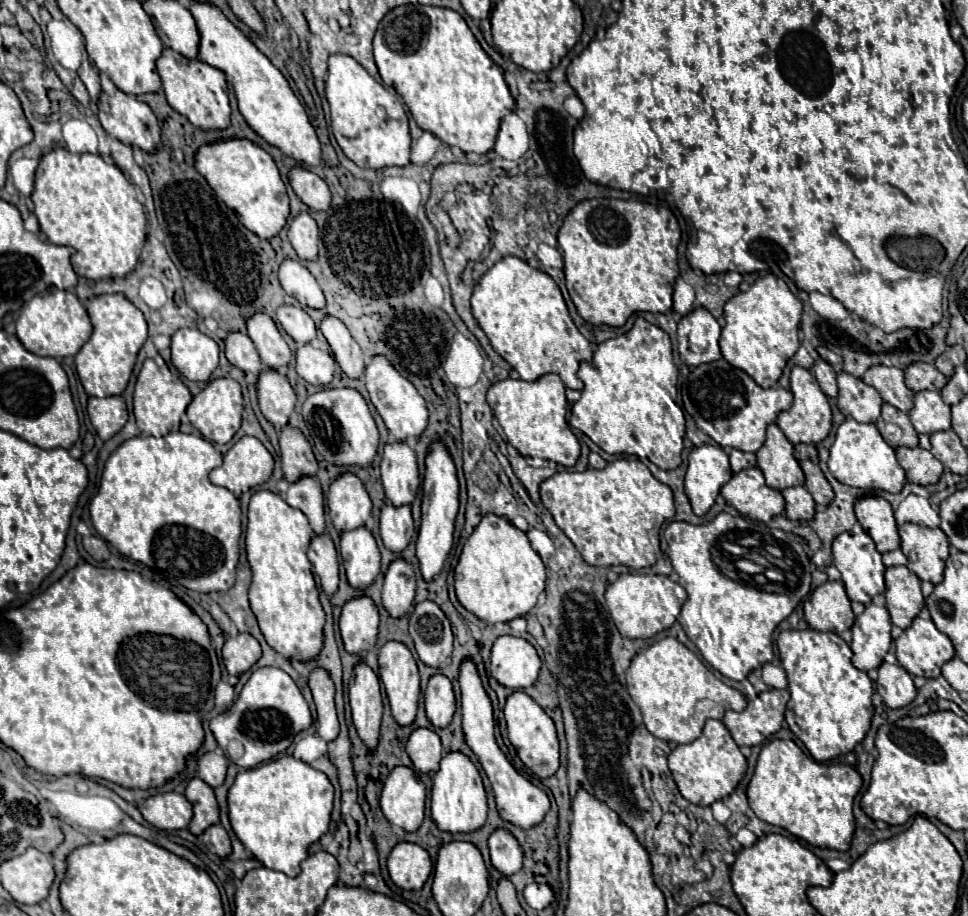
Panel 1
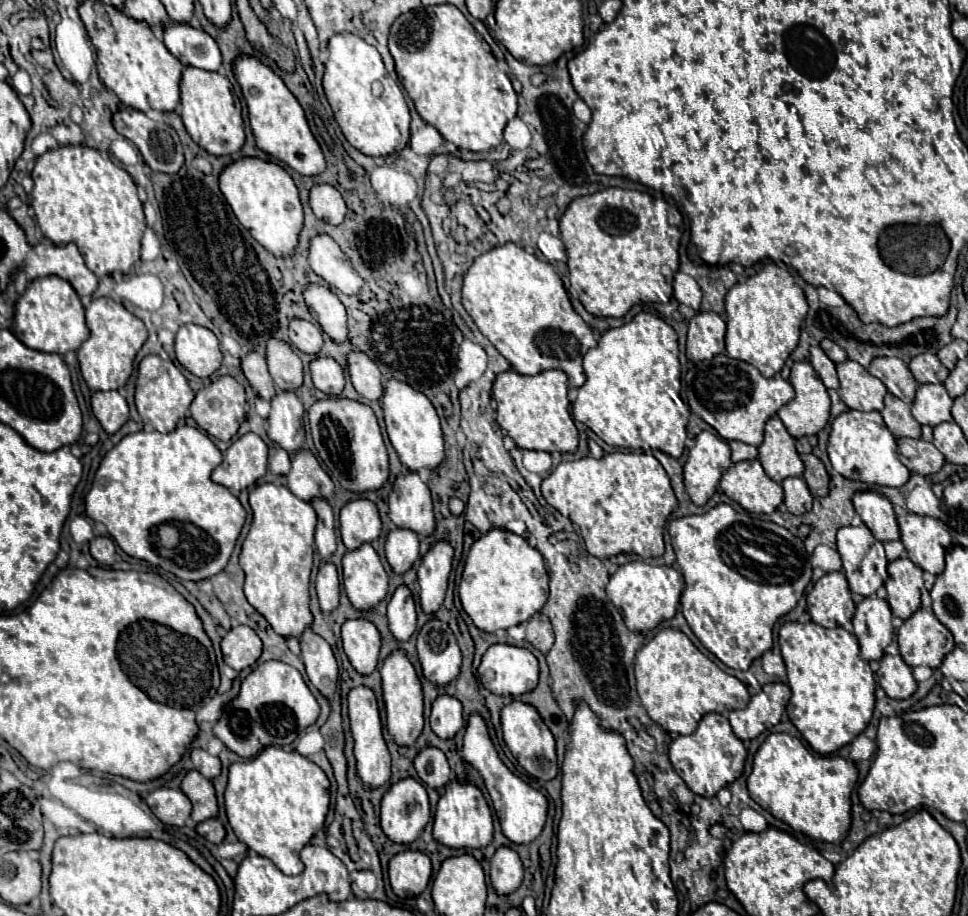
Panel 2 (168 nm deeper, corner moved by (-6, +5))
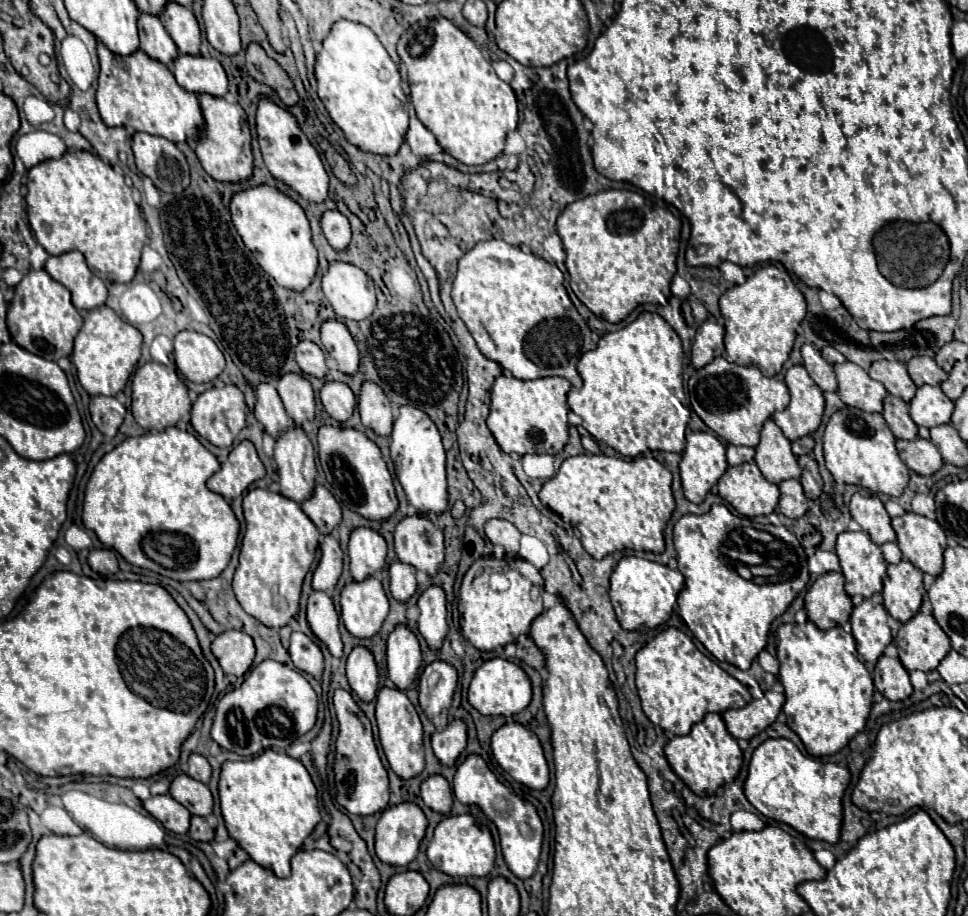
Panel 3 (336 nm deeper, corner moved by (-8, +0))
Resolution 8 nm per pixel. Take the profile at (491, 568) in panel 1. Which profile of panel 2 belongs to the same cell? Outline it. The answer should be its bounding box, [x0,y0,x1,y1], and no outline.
[458,527,548,633]

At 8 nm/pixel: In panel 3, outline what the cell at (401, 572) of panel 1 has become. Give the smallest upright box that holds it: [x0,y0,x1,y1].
[386,624,422,692]

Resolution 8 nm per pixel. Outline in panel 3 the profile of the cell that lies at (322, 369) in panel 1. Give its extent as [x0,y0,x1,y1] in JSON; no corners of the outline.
[320,382,356,424]

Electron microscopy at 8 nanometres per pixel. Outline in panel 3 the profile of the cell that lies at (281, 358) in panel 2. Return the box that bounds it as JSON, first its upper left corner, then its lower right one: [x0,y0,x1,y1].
[276,374,316,426]

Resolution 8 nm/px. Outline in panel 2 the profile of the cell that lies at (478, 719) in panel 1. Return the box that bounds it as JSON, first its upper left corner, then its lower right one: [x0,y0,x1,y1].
[462,711,548,843]

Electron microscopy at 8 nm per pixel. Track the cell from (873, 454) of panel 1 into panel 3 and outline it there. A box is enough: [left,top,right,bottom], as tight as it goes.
[824,408,908,496]

